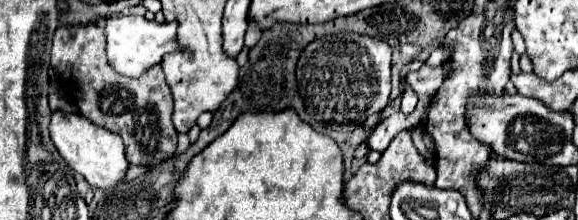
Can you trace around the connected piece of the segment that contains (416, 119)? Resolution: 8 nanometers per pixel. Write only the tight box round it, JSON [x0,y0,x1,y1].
[369,100,429,151]

